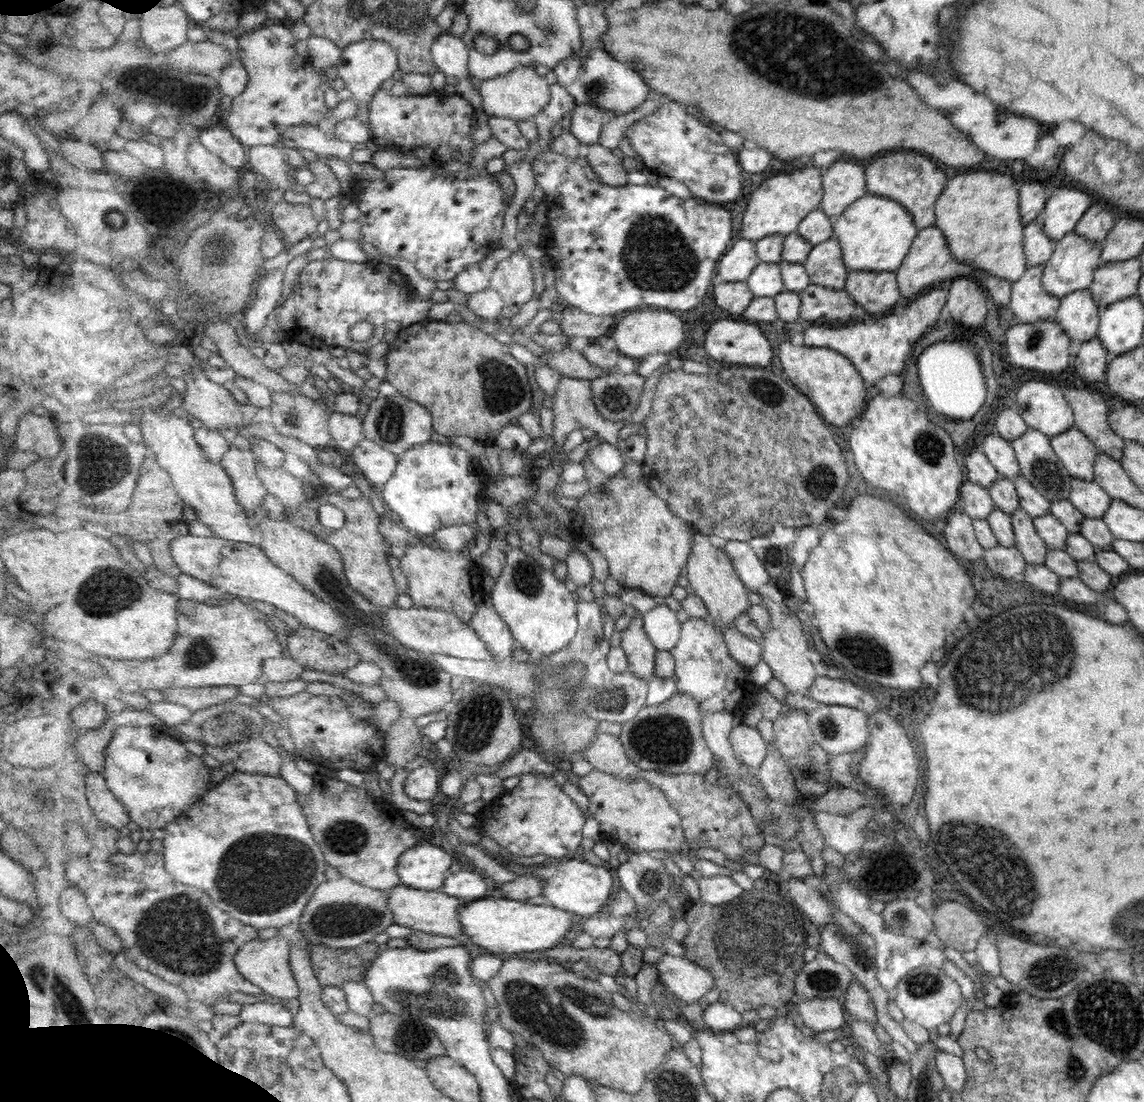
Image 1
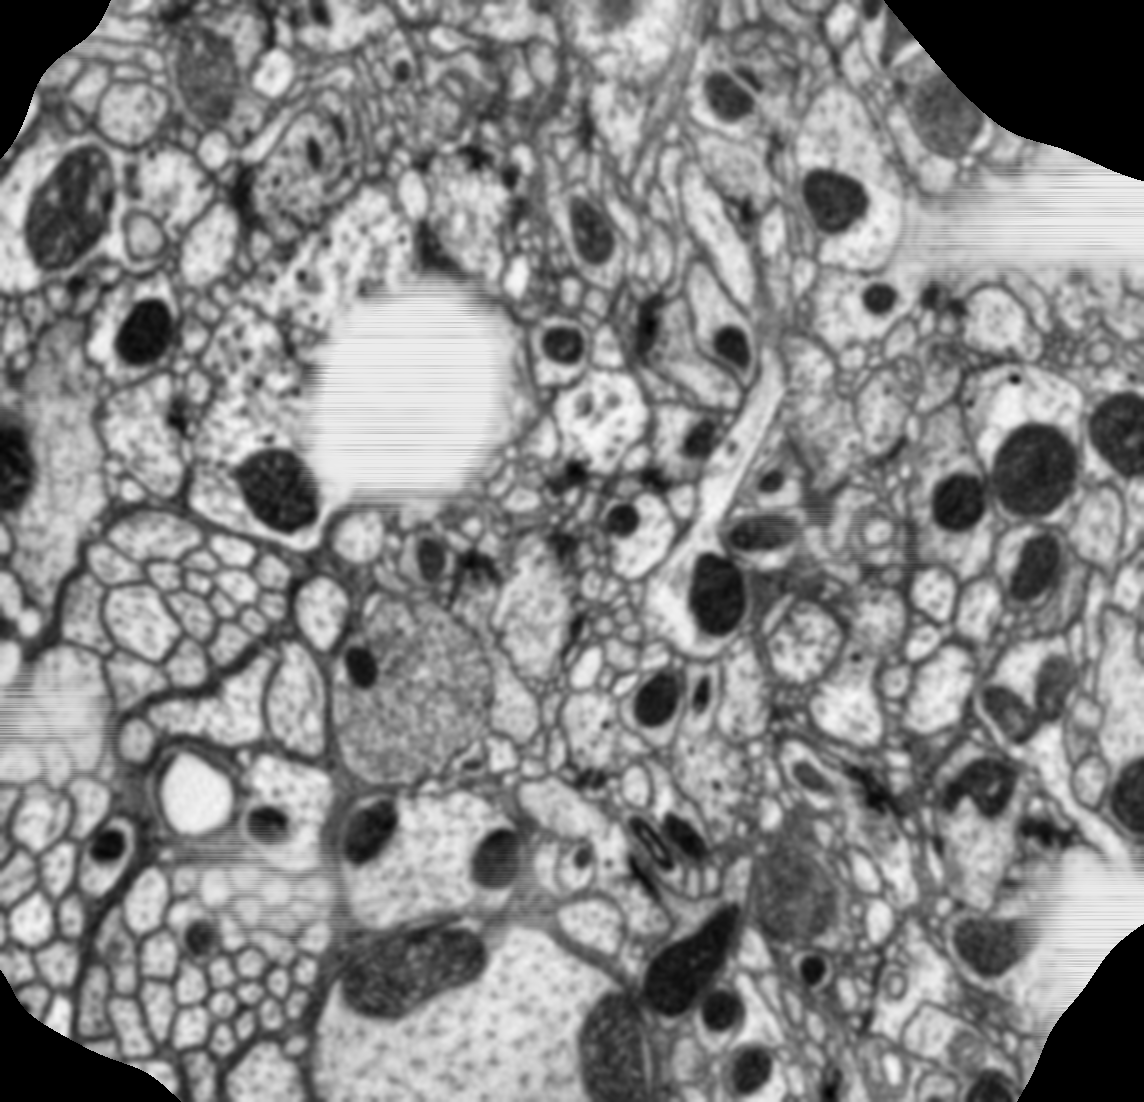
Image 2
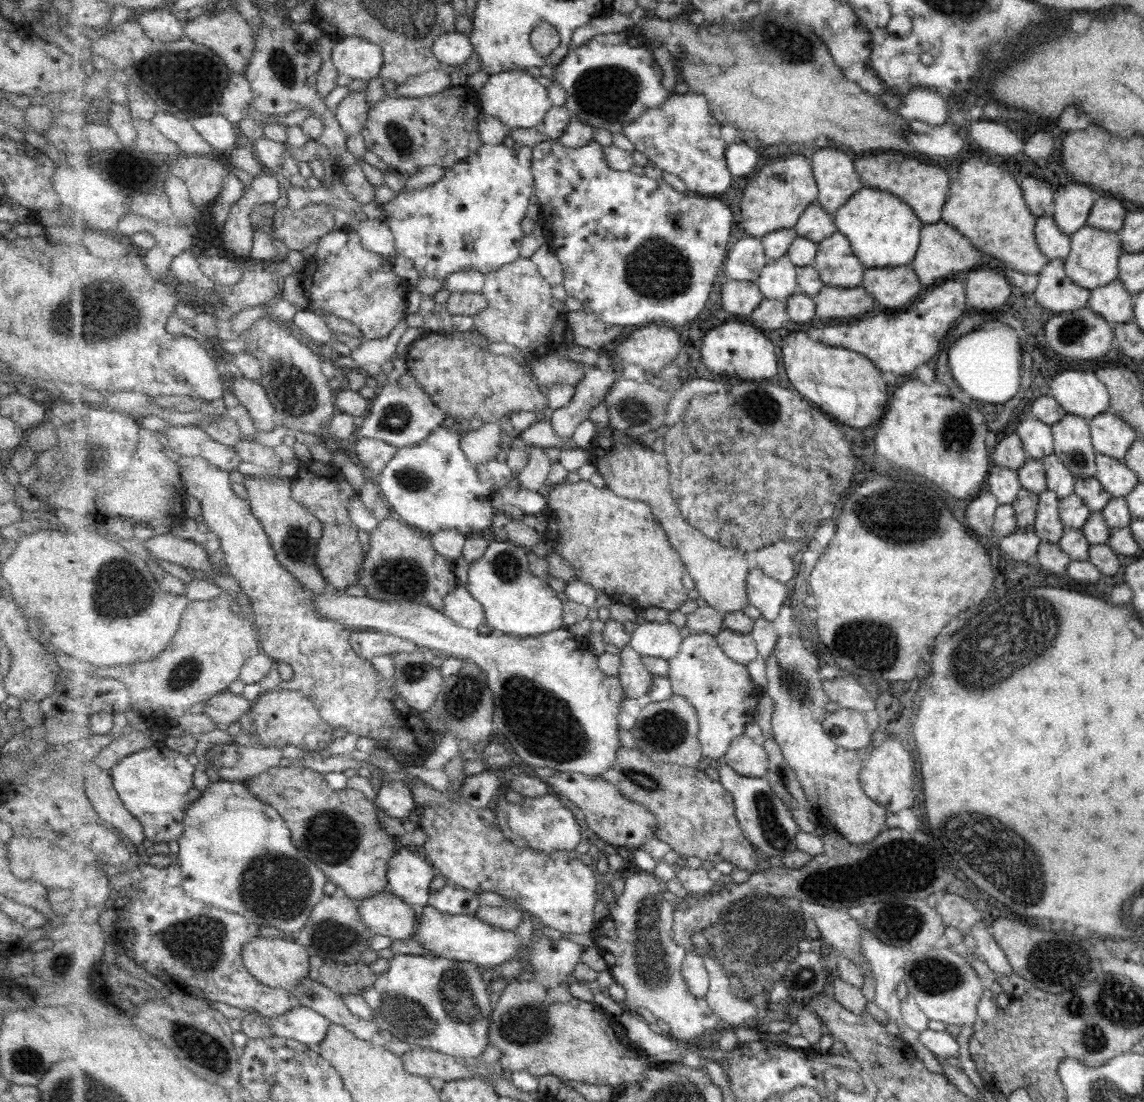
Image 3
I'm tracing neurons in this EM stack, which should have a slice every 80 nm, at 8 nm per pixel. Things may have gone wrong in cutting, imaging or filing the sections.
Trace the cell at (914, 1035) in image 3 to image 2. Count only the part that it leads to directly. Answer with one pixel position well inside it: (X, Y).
(760, 1024)

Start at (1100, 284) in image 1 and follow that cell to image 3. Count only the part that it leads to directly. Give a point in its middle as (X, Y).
(1140, 272)

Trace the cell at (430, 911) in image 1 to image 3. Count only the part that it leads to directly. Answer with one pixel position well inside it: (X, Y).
(388, 915)

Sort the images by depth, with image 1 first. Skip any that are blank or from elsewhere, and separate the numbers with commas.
1, 2, 3

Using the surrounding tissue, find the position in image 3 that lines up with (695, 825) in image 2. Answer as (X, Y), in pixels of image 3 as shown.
(755, 827)

